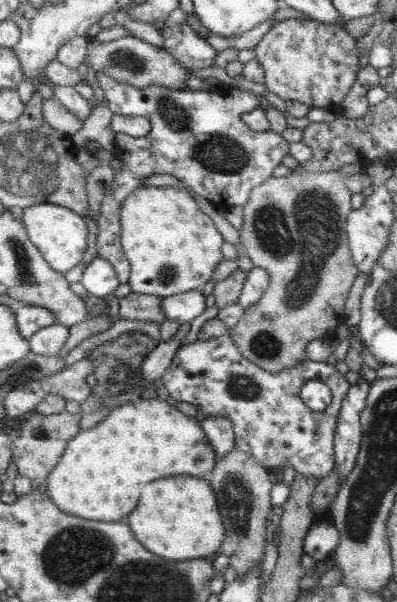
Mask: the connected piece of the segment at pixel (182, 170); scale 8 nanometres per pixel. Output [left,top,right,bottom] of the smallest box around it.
[95,76,289,284]

